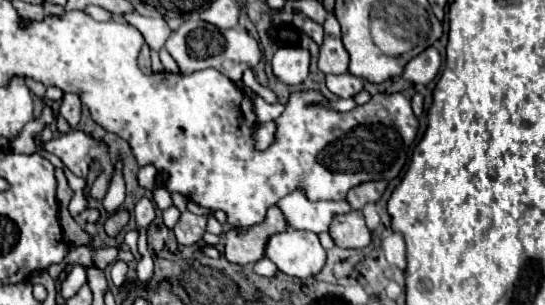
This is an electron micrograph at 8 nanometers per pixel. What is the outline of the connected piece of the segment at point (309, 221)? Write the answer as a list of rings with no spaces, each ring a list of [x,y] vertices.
[[[295,190],[287,194],[283,200],[279,200],[279,210],[283,212],[287,226],[293,230],[309,230],[315,234],[327,232],[333,216],[347,214],[351,206],[343,202],[311,202],[303,192]]]

